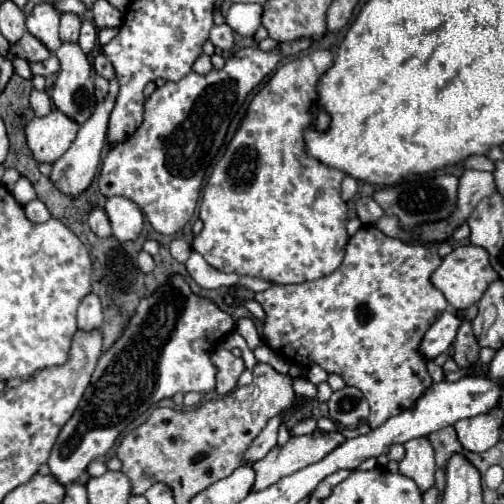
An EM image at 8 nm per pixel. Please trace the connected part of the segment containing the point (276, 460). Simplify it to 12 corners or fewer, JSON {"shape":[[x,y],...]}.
{"shape":[[342,432],[290,436],[252,464],[252,492],[322,460]]}

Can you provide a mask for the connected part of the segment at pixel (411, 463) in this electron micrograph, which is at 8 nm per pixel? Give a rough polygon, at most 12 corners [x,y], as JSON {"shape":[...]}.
{"shape":[[426,438],[404,444],[400,474],[420,492],[434,486],[434,450]]}

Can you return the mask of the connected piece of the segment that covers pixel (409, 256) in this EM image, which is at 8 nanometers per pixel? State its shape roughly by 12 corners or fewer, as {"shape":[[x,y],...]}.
{"shape":[[374,226],[332,274],[256,292],[268,346],[360,388],[368,424],[432,386],[436,244]]}

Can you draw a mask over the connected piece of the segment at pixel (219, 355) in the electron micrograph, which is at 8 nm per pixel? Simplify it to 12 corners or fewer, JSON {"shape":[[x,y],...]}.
{"shape":[[221,347],[212,351],[218,368],[216,392],[232,392],[244,360]]}

